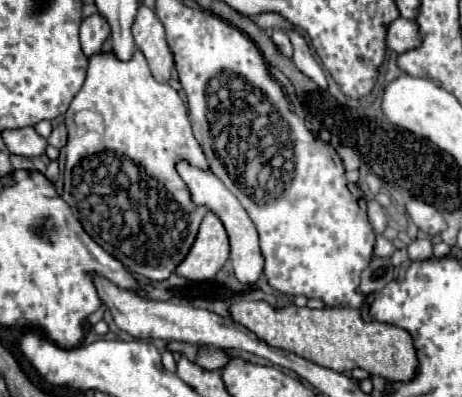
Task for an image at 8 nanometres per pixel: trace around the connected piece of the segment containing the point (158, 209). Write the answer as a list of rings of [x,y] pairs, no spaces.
[[[140,51],[134,53],[134,57],[130,61],[118,61],[114,57],[114,53],[98,53],[94,57],[90,57],[90,63],[88,63],[88,75],[86,75],[86,81],[82,85],[82,89],[78,91],[78,95],[72,99],[66,115],[64,115],[64,123],[68,127],[68,143],[66,143],[66,157],[68,157],[68,165],[64,169],[64,193],[62,193],[62,199],[70,205],[74,217],[82,223],[82,227],[86,229],[86,233],[102,247],[106,249],[112,257],[116,257],[130,273],[134,275],[142,275],[150,281],[166,281],[174,269],[184,261],[186,253],[190,251],[190,245],[194,245],[194,237],[198,235],[198,227],[200,227],[200,221],[202,217],[208,213],[208,209],[204,205],[194,205],[192,197],[190,197],[190,191],[186,189],[186,183],[182,181],[182,177],[178,175],[176,171],[176,163],[178,161],[188,161],[190,165],[194,167],[200,167],[204,171],[208,171],[208,163],[206,163],[206,157],[200,149],[200,143],[196,141],[196,137],[192,135],[192,127],[190,127],[190,119],[188,119],[188,111],[186,111],[186,105],[184,101],[180,99],[178,91],[174,91],[168,83],[158,83],[150,69],[148,69],[148,63],[144,59],[144,55]]]

